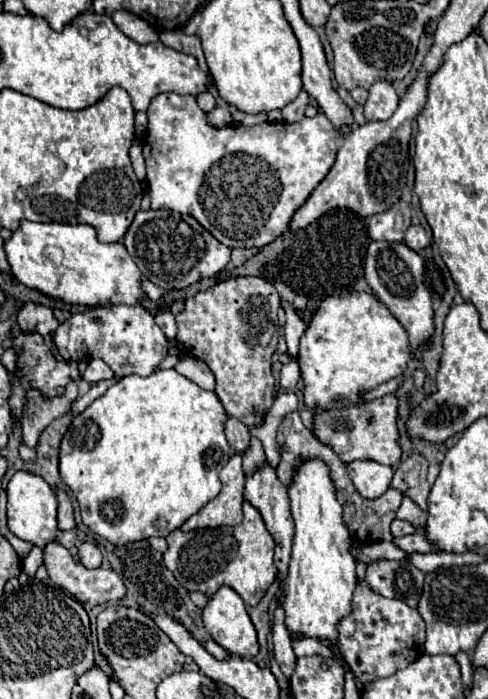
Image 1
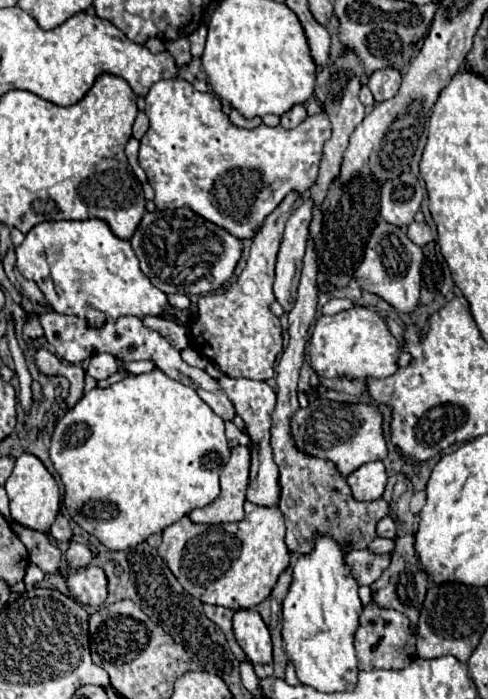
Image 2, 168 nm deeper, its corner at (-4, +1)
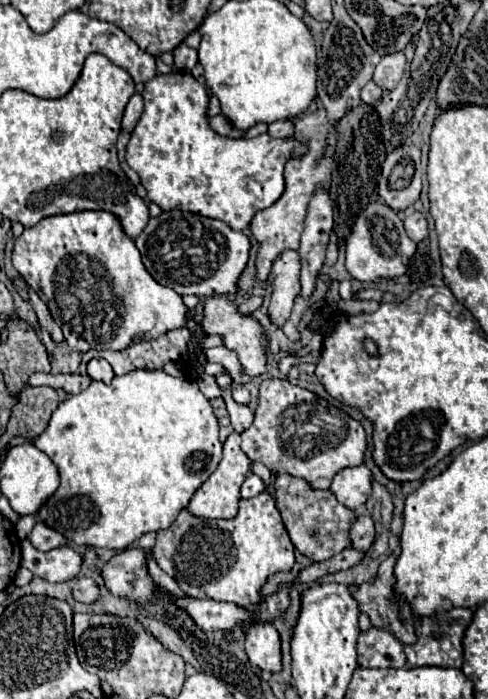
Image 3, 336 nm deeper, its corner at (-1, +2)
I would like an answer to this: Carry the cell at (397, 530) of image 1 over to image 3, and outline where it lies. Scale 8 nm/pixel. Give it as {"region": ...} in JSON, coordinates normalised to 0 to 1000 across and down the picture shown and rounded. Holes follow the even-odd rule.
{"region":[[[736,737],[723,757],[719,757],[719,771],[723,771],[723,783],[752,788],[764,774],[768,774],[768,748],[764,742],[756,742],[756,737]]]}

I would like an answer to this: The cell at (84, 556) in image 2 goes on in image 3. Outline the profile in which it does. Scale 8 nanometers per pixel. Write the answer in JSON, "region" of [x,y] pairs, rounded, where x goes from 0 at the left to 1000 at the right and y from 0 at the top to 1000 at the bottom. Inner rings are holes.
{"region":[[[55,771],[47,774],[47,800],[43,805],[72,823],[92,831],[141,831],[166,817],[166,791],[158,791],[145,780],[117,783],[109,788],[76,788]]]}

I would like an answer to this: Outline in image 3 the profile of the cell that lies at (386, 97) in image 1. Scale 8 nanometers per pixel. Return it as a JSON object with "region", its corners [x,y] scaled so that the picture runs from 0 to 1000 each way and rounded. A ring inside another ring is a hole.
{"region":[[[809,76],[809,79],[793,79],[781,84],[781,90],[768,96],[764,104],[764,116],[785,127],[785,130],[801,130],[826,107],[830,99],[830,79],[826,76]]]}

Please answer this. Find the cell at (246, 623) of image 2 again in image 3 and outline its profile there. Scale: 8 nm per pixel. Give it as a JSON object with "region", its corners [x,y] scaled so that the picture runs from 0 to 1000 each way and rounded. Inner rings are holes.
{"region":[[[523,891],[502,906],[502,931],[531,957],[576,960],[576,914],[555,891]]]}

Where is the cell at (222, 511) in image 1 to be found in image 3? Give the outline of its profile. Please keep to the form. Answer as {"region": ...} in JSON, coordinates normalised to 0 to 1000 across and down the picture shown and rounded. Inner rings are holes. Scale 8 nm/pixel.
{"region":[[[473,619],[457,637],[457,657],[453,657],[445,674],[400,702],[383,728],[412,742],[477,742],[490,728],[490,714],[494,714],[490,700],[494,700],[502,682],[510,680],[510,665],[514,665],[510,654],[494,645],[494,622]]]}

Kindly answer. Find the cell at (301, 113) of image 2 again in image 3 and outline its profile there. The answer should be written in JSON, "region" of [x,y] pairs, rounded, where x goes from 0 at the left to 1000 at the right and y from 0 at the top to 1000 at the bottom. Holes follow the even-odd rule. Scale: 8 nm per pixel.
{"region":[[[576,170],[551,179],[551,193],[555,196],[596,196],[605,187],[605,179],[596,170]]]}

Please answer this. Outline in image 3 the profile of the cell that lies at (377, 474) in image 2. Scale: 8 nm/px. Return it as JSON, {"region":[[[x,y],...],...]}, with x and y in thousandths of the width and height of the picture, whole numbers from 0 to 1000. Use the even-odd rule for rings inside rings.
{"region":[[[744,662],[736,668],[711,668],[695,674],[674,700],[707,725],[732,728],[760,711],[760,697],[764,697],[764,680],[760,671]]]}

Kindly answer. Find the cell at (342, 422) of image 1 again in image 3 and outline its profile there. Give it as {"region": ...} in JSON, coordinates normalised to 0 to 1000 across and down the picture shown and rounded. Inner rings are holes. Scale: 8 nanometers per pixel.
{"region":[[[547,542],[535,548],[523,602],[506,617],[494,619],[494,628],[498,628],[494,642],[510,657],[547,665],[559,677],[572,674],[572,677],[596,677],[605,682],[621,682],[645,700],[674,700],[682,680],[691,680],[691,674],[707,668],[740,665],[752,645],[752,619],[740,602],[715,597],[695,582],[674,579],[666,571],[650,568],[645,562],[576,542]]]}

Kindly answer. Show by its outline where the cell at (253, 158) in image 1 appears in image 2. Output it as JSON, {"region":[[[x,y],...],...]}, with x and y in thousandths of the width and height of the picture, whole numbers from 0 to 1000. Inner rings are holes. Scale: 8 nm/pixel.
{"region":[[[373,112],[328,114],[311,120],[299,134],[295,160],[307,169],[307,183],[287,200],[283,232],[295,240],[307,266],[316,269],[316,292],[324,300],[385,295],[414,312],[467,326],[475,338],[500,343],[520,340],[541,312],[582,286],[594,272],[627,278],[648,260],[648,246],[660,223],[660,209],[672,200],[680,183],[672,166],[648,163],[631,166],[615,180],[582,186],[574,180],[529,180],[520,186],[500,186],[480,180],[455,160],[447,137],[426,132],[406,132],[389,117]]]}

